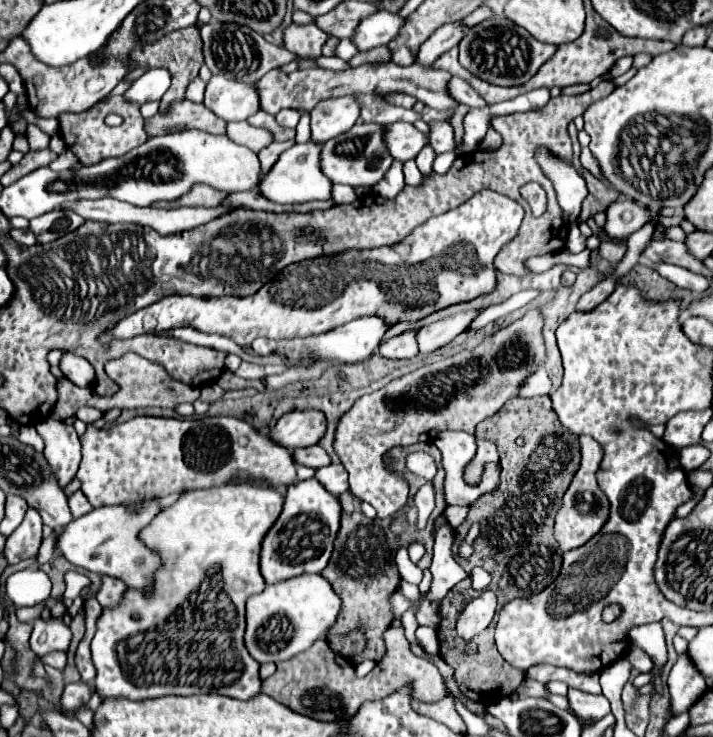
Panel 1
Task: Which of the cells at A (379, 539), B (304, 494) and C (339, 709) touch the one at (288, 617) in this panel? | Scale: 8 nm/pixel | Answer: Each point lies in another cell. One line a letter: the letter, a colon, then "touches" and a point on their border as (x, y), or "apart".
A: touches (337, 595)
B: touches (293, 577)
C: touches (302, 651)

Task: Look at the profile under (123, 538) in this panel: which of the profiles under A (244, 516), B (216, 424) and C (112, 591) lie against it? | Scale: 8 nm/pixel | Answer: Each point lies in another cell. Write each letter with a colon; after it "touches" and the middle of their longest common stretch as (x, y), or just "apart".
A: touches (150, 550)
B: touches (112, 505)
C: touches (116, 577)

